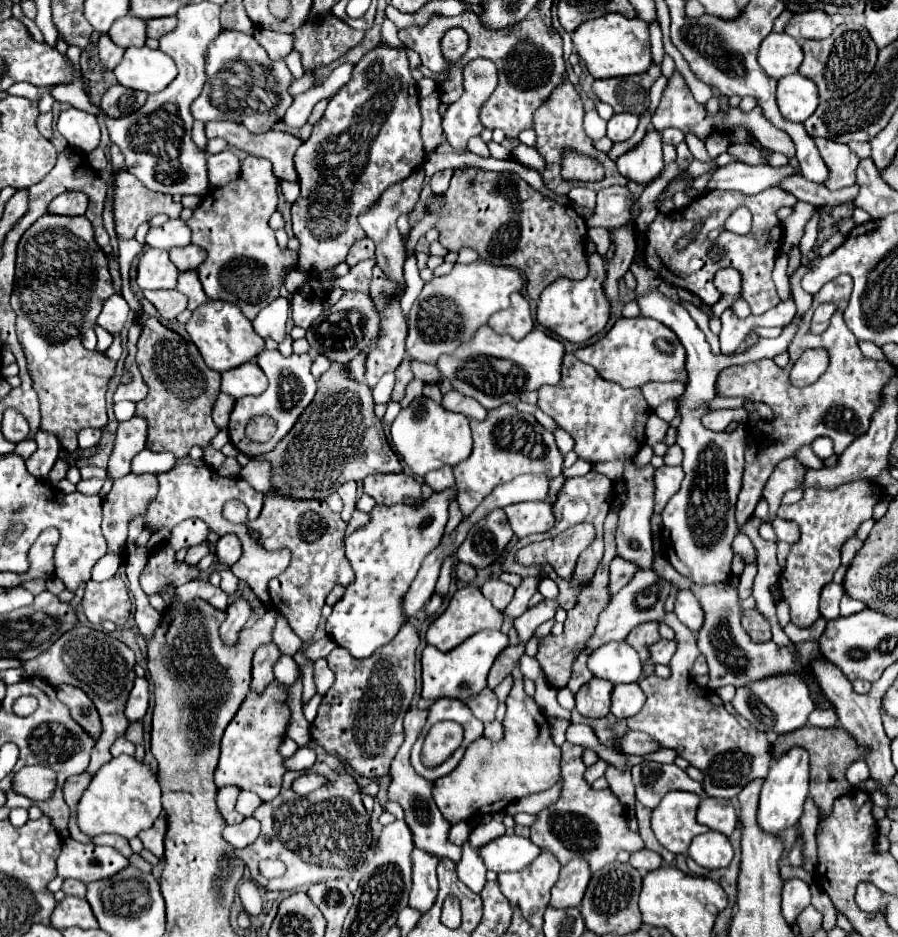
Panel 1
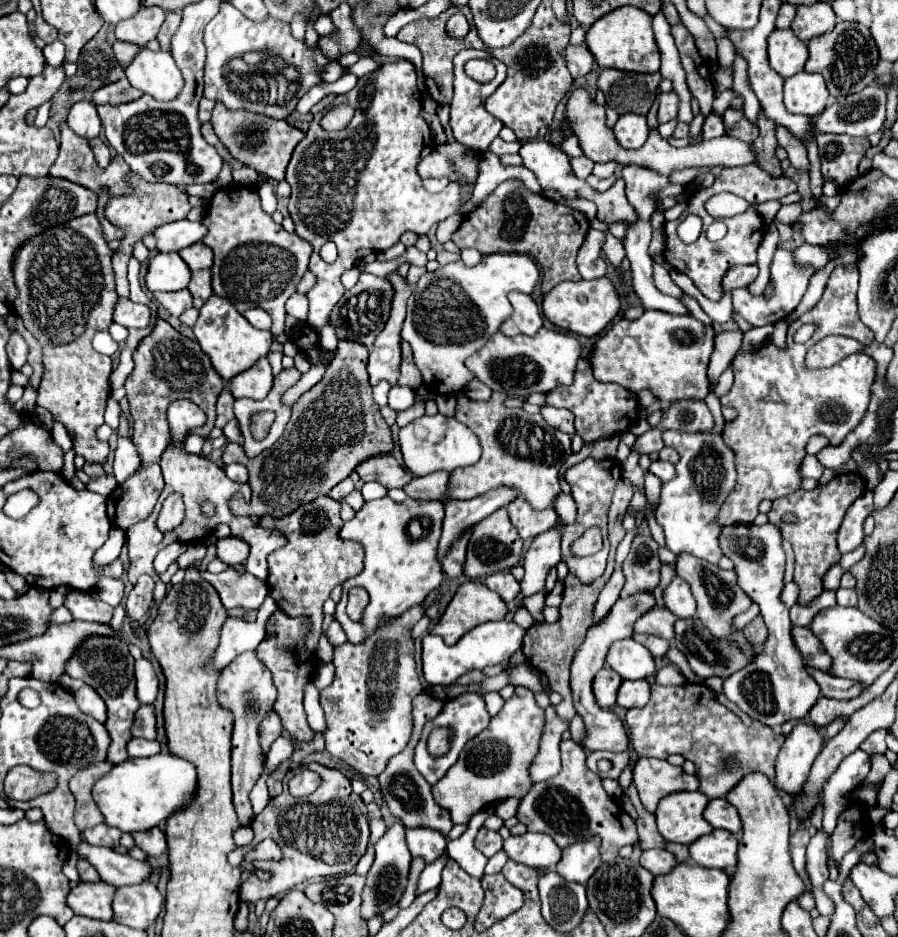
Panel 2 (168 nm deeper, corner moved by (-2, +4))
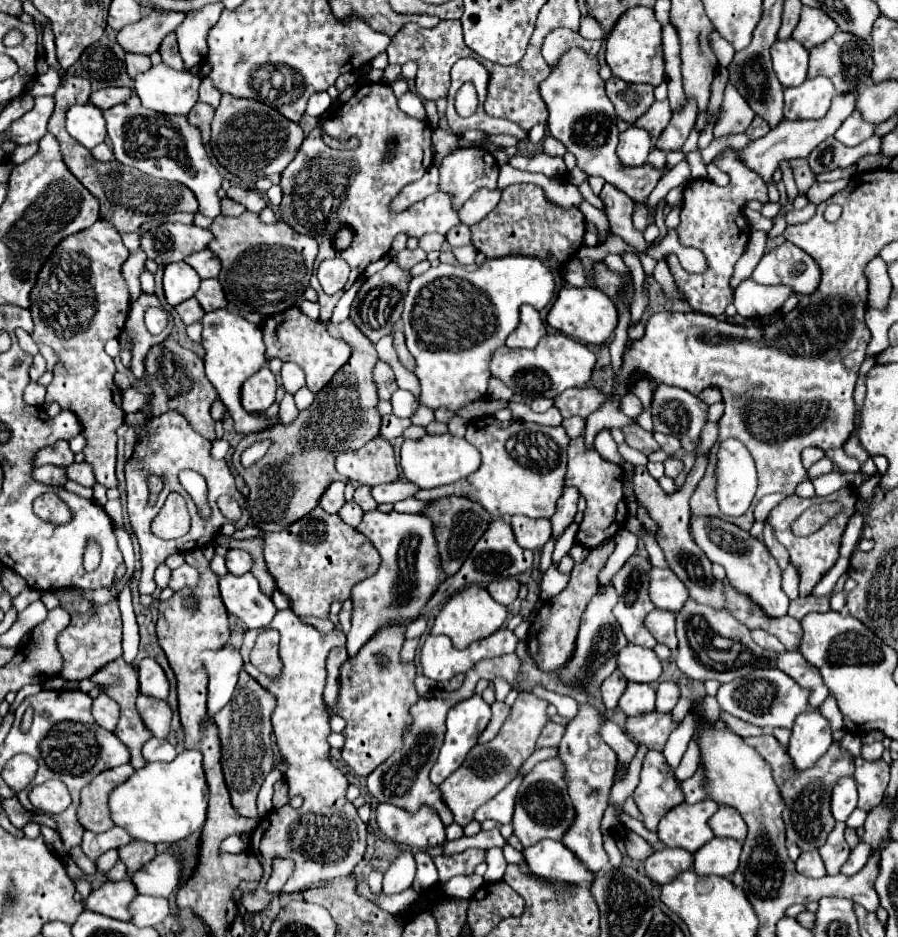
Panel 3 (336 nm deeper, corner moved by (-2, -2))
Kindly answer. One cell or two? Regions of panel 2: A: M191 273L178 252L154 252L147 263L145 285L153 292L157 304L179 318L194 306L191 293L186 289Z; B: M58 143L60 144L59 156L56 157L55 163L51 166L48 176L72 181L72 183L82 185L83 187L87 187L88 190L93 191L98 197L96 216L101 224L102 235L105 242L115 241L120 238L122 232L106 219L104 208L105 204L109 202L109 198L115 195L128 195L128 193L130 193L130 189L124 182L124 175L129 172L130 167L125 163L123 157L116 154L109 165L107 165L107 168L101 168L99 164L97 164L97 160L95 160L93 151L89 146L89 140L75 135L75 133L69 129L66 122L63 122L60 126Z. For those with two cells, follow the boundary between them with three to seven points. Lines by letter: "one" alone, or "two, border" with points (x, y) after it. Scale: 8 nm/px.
A: two, border (185, 289), (169, 291), (153, 292)
B: one

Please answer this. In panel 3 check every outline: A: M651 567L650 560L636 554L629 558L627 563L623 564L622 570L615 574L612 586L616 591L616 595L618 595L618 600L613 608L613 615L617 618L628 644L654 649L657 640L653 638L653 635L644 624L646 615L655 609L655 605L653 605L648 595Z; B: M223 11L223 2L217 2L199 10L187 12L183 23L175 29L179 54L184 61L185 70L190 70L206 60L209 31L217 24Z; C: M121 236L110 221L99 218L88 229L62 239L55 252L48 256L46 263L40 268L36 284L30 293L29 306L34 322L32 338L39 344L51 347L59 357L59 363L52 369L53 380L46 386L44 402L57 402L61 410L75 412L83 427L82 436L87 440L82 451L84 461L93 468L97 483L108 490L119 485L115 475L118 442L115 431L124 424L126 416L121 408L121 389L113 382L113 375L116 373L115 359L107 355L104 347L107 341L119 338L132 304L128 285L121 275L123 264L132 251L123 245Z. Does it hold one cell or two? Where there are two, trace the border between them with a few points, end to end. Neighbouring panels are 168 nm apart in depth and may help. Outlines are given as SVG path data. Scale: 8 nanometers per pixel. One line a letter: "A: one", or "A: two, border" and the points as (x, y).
A: one
B: one
C: one

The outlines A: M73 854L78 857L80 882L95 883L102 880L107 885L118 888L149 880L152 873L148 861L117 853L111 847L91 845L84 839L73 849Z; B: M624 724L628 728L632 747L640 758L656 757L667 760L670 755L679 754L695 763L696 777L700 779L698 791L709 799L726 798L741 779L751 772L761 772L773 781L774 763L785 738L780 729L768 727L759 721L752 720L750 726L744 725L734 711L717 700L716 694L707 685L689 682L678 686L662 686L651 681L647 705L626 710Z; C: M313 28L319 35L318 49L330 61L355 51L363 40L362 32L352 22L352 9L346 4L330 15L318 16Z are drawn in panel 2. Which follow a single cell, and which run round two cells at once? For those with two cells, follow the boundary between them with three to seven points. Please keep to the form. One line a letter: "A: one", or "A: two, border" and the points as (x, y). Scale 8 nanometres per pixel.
A: two, border (78, 858), (81, 857), (86, 860), (95, 869), (100, 879)
B: one
C: two, border (330, 15), (329, 17), (334, 29), (329, 34), (319, 37)

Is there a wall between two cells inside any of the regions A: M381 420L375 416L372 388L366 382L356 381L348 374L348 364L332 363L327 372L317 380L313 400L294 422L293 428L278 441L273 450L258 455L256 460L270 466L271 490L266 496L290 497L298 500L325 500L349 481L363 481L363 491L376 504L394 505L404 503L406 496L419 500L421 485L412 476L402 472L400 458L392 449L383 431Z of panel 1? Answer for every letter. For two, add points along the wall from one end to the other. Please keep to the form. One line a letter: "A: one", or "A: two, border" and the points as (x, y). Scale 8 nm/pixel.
A: two, border (401, 472), (375, 472), (361, 479)

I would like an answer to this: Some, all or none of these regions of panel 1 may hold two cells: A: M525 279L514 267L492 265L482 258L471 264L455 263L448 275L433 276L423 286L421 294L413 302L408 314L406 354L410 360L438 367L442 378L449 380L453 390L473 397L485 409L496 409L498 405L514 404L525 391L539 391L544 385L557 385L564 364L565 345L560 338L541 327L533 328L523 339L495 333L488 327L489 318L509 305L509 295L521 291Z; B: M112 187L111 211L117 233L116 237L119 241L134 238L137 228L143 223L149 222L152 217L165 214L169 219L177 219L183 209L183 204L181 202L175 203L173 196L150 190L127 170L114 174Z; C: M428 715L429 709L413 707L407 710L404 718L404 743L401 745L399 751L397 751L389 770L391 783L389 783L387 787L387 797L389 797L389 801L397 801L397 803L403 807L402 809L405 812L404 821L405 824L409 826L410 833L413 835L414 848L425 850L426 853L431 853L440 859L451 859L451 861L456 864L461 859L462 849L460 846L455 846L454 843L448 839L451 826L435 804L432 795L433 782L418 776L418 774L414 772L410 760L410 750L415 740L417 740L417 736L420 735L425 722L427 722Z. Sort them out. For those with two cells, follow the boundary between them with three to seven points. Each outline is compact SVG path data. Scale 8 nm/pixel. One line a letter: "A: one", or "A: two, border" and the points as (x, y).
A: two, border (487, 324), (482, 325), (470, 339), (452, 352), (445, 353), (437, 361), (436, 366)
B: one
C: one

